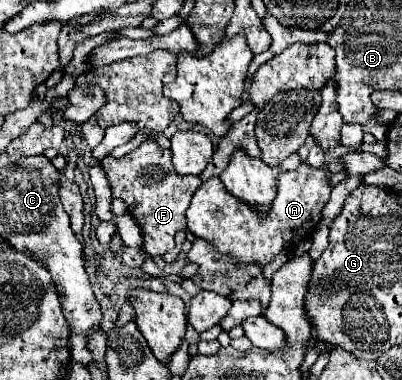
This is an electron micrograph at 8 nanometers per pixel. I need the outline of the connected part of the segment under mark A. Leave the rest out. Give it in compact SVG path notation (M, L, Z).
M299 164L297 170L285 172L277 178L277 198L273 200L273 208L269 214L261 214L251 206L245 206L237 198L231 198L227 194L223 182L215 176L203 182L187 208L187 226L189 230L207 242L211 242L219 252L233 254L239 258L239 262L259 262L261 266L269 264L281 250L293 252L297 244L301 244L309 234L317 228L321 220L321 210L329 202L331 186L329 186L331 174L327 172L327 166L323 168L311 168L305 164Z

